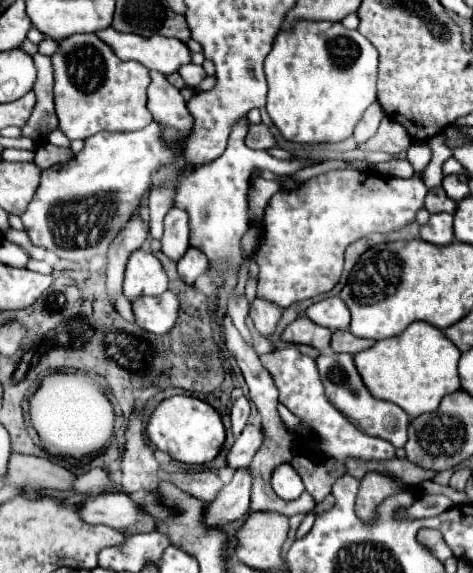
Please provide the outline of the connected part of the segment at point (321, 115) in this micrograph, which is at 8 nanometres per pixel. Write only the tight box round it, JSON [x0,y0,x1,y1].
[264,20,378,144]

